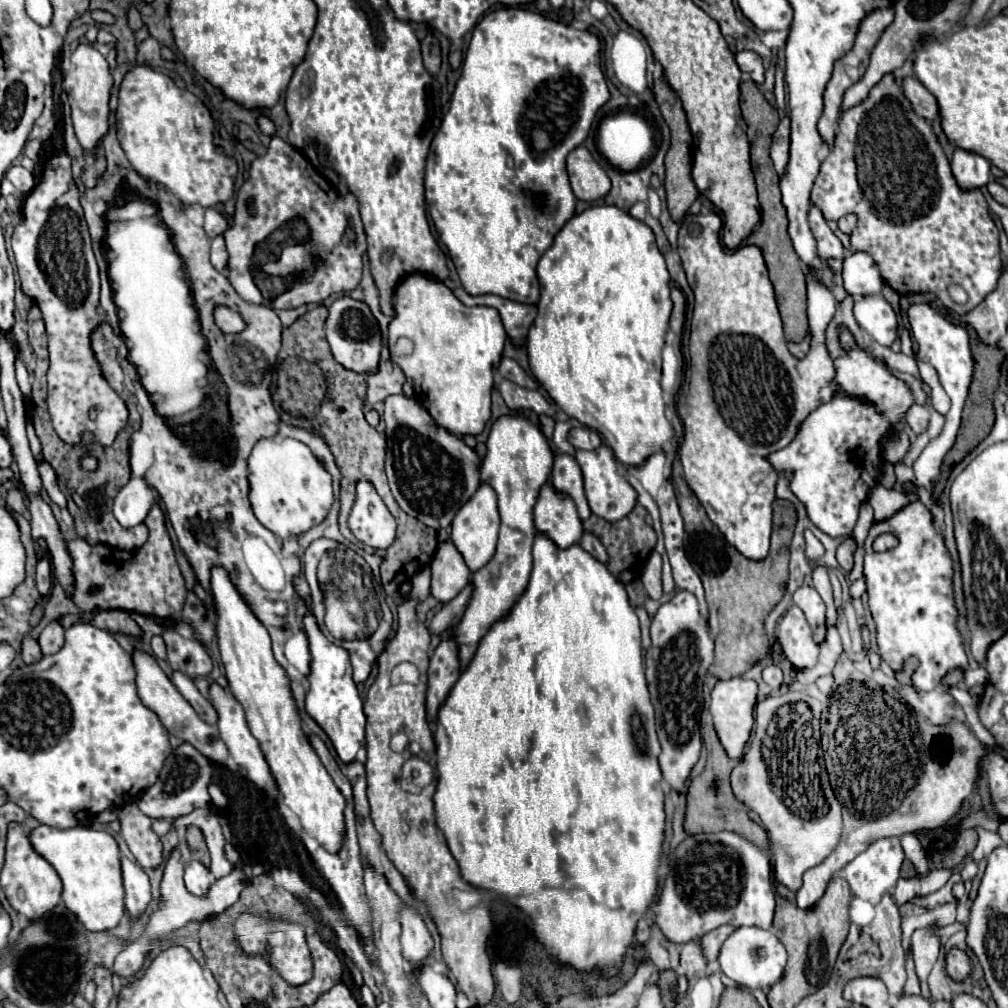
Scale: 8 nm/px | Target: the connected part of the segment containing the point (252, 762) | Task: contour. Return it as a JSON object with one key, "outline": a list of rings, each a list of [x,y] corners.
{"outline":[[[212,683],[210,689],[208,689],[208,695],[210,695],[210,703],[214,705],[216,713],[218,713],[218,733],[220,733],[220,739],[226,743],[232,759],[246,771],[246,777],[250,781],[254,781],[256,787],[268,791],[268,787],[272,787],[272,775],[270,775],[270,769],[268,769],[268,763],[264,761],[264,755],[260,753],[260,747],[258,747],[258,741],[252,737],[248,725],[246,725],[246,719],[244,719],[244,709],[242,705],[238,703],[238,699],[224,687],[220,687],[218,683]]]}

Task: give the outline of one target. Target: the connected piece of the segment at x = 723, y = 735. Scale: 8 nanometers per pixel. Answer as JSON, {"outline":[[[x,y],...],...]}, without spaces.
{"outline":[[[734,677],[730,681],[718,681],[712,689],[712,703],[710,703],[710,715],[714,719],[714,727],[718,733],[718,739],[722,747],[726,749],[730,759],[740,759],[744,753],[744,745],[750,737],[752,725],[754,725],[754,705],[756,705],[756,693],[758,685],[754,681]]]}

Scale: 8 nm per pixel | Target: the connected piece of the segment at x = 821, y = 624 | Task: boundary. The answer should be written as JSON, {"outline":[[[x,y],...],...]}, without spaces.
{"outline":[[[806,585],[800,587],[800,589],[796,589],[796,593],[794,593],[794,605],[798,605],[804,611],[808,623],[814,629],[816,641],[822,643],[824,635],[826,635],[826,619],[824,619],[826,607],[824,607],[824,601],[820,599],[820,595],[816,593],[816,589],[806,587]]]}

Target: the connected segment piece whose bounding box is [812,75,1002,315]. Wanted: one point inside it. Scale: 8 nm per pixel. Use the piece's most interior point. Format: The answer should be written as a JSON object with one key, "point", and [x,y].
{"point":[926,235]}

